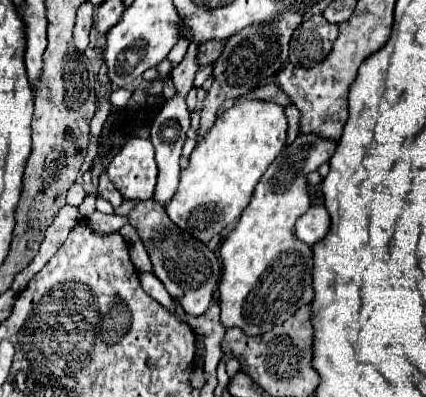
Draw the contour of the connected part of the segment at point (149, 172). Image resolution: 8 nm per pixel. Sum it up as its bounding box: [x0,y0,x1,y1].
[107,137,157,201]

